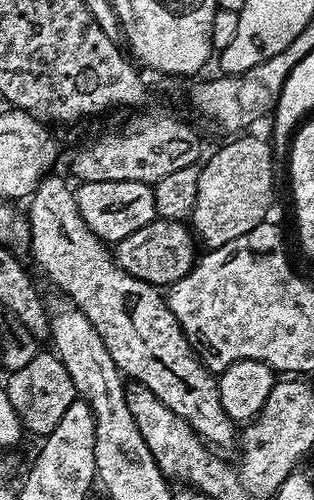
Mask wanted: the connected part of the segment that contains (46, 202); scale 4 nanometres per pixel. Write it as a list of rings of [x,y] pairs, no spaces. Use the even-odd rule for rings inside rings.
[[[54,175],[43,176],[28,200],[28,249],[30,248],[31,254],[34,255],[35,262],[62,291],[70,295],[69,303],[79,308],[88,318],[88,322],[92,322],[96,334],[100,334],[104,346],[108,346],[108,354],[112,354],[112,362],[116,362],[123,377],[152,390],[152,394],[156,394],[156,398],[160,398],[160,402],[164,402],[164,406],[168,406],[172,414],[184,418],[188,426],[192,426],[194,433],[201,436],[211,449],[222,450],[218,448],[230,448],[233,444],[235,447],[236,428],[220,402],[220,390],[215,373],[202,365],[180,322],[172,314],[167,297],[163,293],[161,296],[158,293],[161,291],[147,280],[132,278],[132,274],[125,272],[115,262],[107,241],[100,239],[88,228],[88,222],[84,222],[78,209],[75,189],[66,185],[67,177]]]

